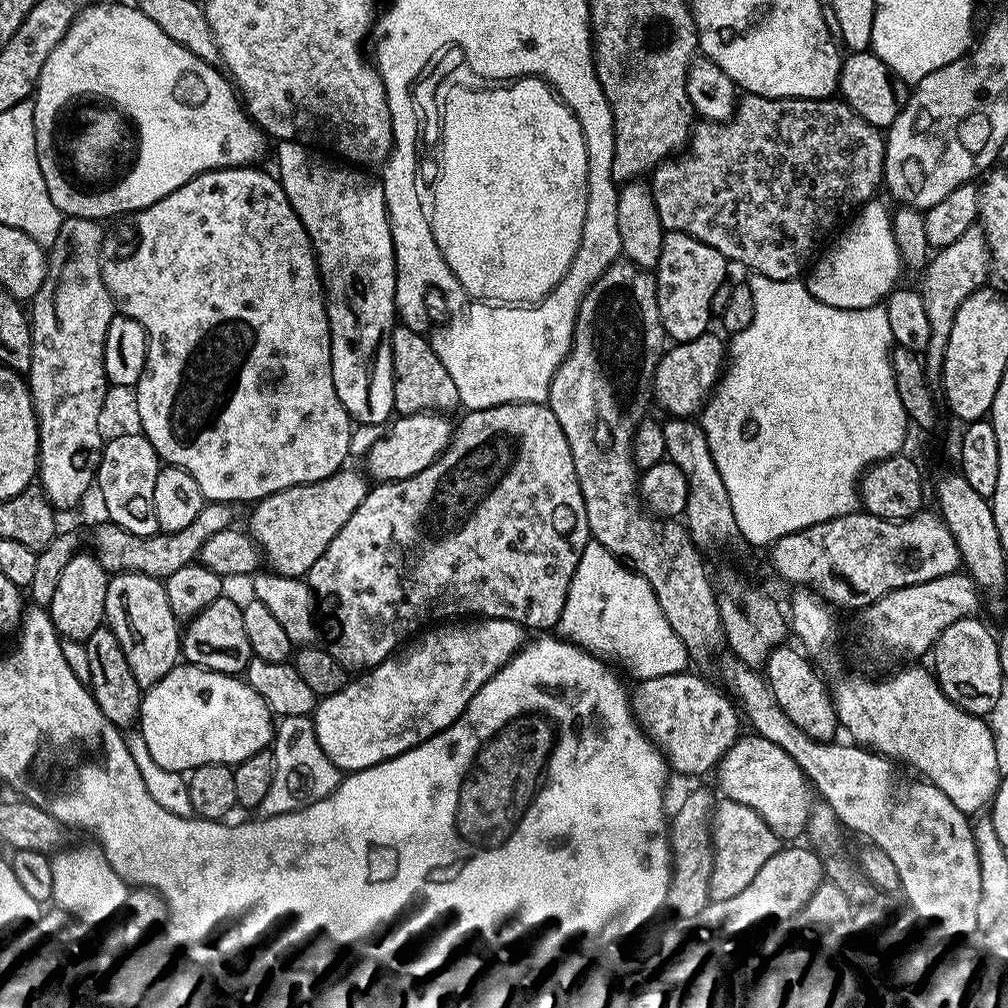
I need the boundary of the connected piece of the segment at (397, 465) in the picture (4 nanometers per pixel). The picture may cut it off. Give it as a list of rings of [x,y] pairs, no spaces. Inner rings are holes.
[[[419,412],[393,419],[392,429],[385,436],[378,437],[368,448],[367,475],[373,481],[387,482],[410,478],[426,470],[426,466],[433,464],[452,441],[454,424],[448,420],[451,419],[447,415],[434,412]]]

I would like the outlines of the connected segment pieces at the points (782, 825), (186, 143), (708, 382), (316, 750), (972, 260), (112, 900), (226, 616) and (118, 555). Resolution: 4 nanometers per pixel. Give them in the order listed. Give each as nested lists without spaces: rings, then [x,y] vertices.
[[[755,734],[741,735],[739,740],[728,747],[728,753],[720,759],[714,769],[716,784],[720,787],[719,795],[726,800],[742,802],[742,806],[750,806],[774,830],[781,842],[792,842],[795,836],[805,835],[808,815],[814,803],[814,792],[808,783],[807,776],[770,738],[762,738]]]
[[[93,2],[89,8],[83,8],[72,20],[70,30],[66,30],[62,42],[58,42],[58,46],[54,46],[50,58],[46,58],[46,66],[42,66],[42,74],[38,78],[34,95],[31,97],[34,110],[34,142],[38,143],[40,136],[51,134],[52,116],[56,116],[56,107],[64,104],[64,100],[68,100],[68,96],[93,92],[95,96],[108,96],[108,100],[116,100],[116,104],[121,104],[125,110],[130,110],[136,115],[136,120],[140,120],[140,125],[138,125],[142,129],[140,164],[136,164],[136,172],[132,172],[132,176],[128,176],[128,180],[124,180],[124,184],[120,184],[120,188],[116,188],[116,192],[136,192],[136,196],[140,196],[140,192],[160,192],[161,200],[166,198],[166,194],[178,190],[178,186],[186,186],[186,182],[190,182],[203,172],[212,172],[216,168],[247,168],[259,165],[268,144],[270,148],[269,137],[248,115],[241,97],[238,95],[237,89],[230,83],[229,77],[219,67],[217,67],[218,69],[216,67],[215,63],[202,59],[197,52],[186,50],[186,46],[178,46],[178,42],[174,42],[174,38],[170,38],[170,34],[166,34],[166,30],[162,30],[162,26],[158,26],[158,22],[150,22],[150,18],[146,18],[146,14],[142,14],[142,10],[138,10],[131,3],[100,4],[100,2]]]
[[[705,334],[690,342],[673,343],[661,355],[652,375],[650,396],[662,411],[672,418],[692,418],[708,402],[726,368],[726,344],[713,334]]]
[[[312,716],[279,717],[270,751],[274,762],[274,782],[270,782],[270,790],[260,803],[258,812],[261,817],[297,812],[305,804],[326,798],[342,779],[340,769],[328,761],[318,742]]]
[[[979,223],[970,226],[962,238],[950,242],[950,246],[939,249],[929,259],[927,268],[923,269],[924,288],[922,295],[926,306],[926,319],[930,321],[930,342],[927,352],[923,353],[924,367],[929,377],[936,378],[944,371],[946,342],[950,342],[950,330],[954,330],[954,318],[962,310],[962,302],[970,298],[978,289],[989,283],[988,272],[992,268],[992,255],[986,242],[986,234]]]
[[[99,847],[76,848],[73,852],[64,851],[57,851],[51,857],[54,870],[52,900],[55,907],[89,926],[104,924],[111,916],[119,917],[124,911],[124,903],[130,888],[114,870],[114,866],[110,866],[110,862]]]
[[[225,594],[218,597],[206,610],[187,621],[182,632],[182,656],[189,664],[199,664],[211,672],[224,672],[228,676],[243,673],[254,658],[250,650],[250,638],[246,638],[246,626],[242,623],[243,607],[235,604]]]
[[[208,502],[198,518],[190,522],[190,526],[173,532],[159,531],[155,536],[130,534],[130,530],[122,530],[117,524],[103,522],[104,524],[97,526],[96,533],[92,536],[92,544],[96,547],[94,552],[100,565],[107,568],[109,573],[137,572],[155,580],[164,580],[174,574],[174,570],[182,570],[182,566],[193,563],[199,557],[202,546],[206,546],[206,542],[214,538],[214,534],[233,527],[232,512],[234,508],[231,504]]]

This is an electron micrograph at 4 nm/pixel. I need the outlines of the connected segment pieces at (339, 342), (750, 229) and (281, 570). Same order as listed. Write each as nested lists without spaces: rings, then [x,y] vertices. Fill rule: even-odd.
[[[281,140],[275,145],[275,148],[276,164],[280,167],[280,172],[278,171],[280,185],[284,188],[286,198],[290,198],[290,206],[294,206],[298,218],[304,223],[304,228],[308,231],[308,237],[312,239],[312,249],[316,251],[316,265],[320,267],[320,283],[324,286],[324,298],[328,310],[328,333],[330,334],[330,358],[332,359],[334,390],[338,390],[338,398],[342,402],[342,406],[357,425],[380,424],[384,419],[387,421],[394,412],[392,330],[398,324],[398,317],[396,315],[396,251],[394,250],[394,238],[392,237],[390,218],[386,208],[384,185],[379,179],[371,180],[364,173],[367,171],[361,170],[359,167],[345,166],[340,162],[331,164],[330,161],[323,160],[322,157],[316,156],[320,154],[309,148],[307,144],[299,144],[293,140]]]
[[[751,94],[741,95],[737,99],[736,110],[732,117],[723,122],[697,123],[693,127],[692,134],[689,136],[683,151],[663,160],[652,169],[650,187],[654,206],[658,206],[658,218],[662,222],[665,232],[690,234],[694,238],[698,238],[698,242],[706,242],[710,246],[714,246],[714,250],[718,250],[718,254],[722,254],[725,260],[729,262],[737,260],[738,263],[745,264],[746,267],[750,268],[749,270],[753,273],[765,275],[766,278],[774,278],[775,280],[795,280],[801,275],[800,271],[803,273],[813,263],[814,257],[821,251],[820,243],[828,235],[831,237],[853,213],[863,208],[869,200],[877,195],[876,187],[879,189],[884,179],[884,158],[879,147],[868,149],[868,132],[872,131],[872,124],[863,120],[850,105],[844,103],[843,99],[840,98],[803,100],[802,98],[766,98]]]
[[[341,470],[313,484],[290,486],[255,501],[250,535],[260,546],[263,559],[277,576],[307,577],[310,566],[330,546],[334,534],[346,526],[350,514],[366,498],[370,484],[365,473]]]

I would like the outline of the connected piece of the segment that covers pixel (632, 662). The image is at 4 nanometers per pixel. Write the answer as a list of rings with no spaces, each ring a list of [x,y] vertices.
[[[589,539],[586,550],[582,550],[582,558],[578,558],[578,566],[562,606],[558,632],[569,644],[579,644],[601,660],[615,662],[625,673],[628,671],[636,676],[637,681],[658,678],[662,674],[678,674],[689,667],[688,648],[682,638],[674,634],[674,626],[666,622],[666,614],[662,614],[662,606],[658,606],[658,598],[654,598],[650,582],[646,582],[646,578],[632,571],[623,560],[594,539]]]

